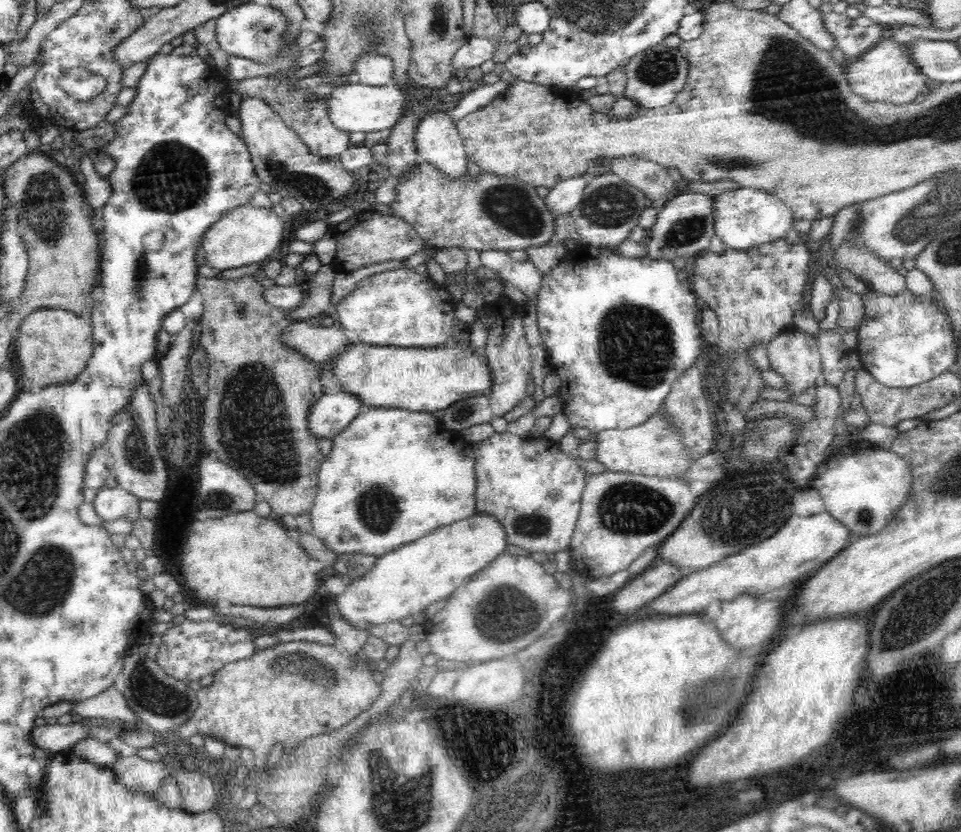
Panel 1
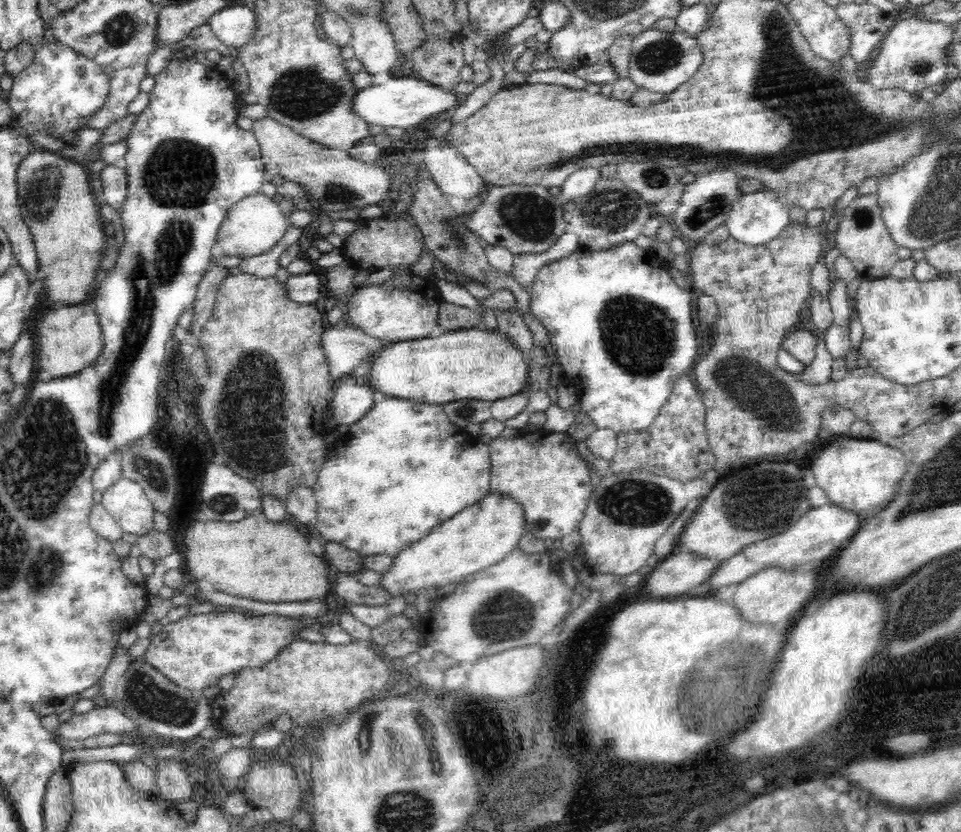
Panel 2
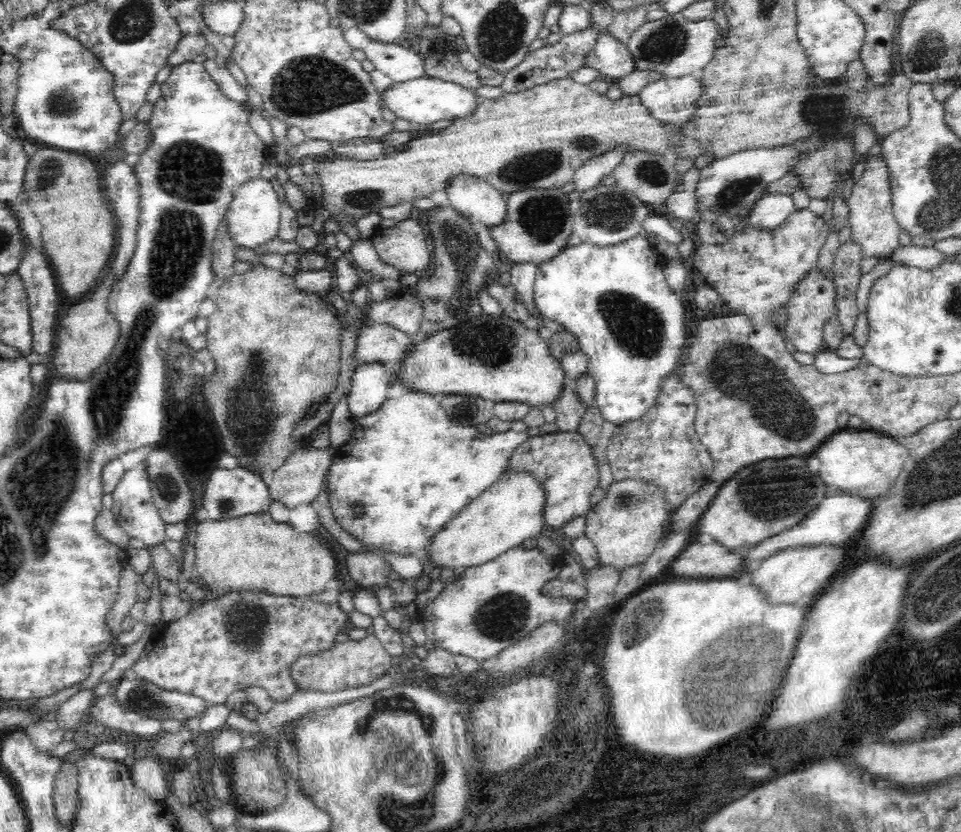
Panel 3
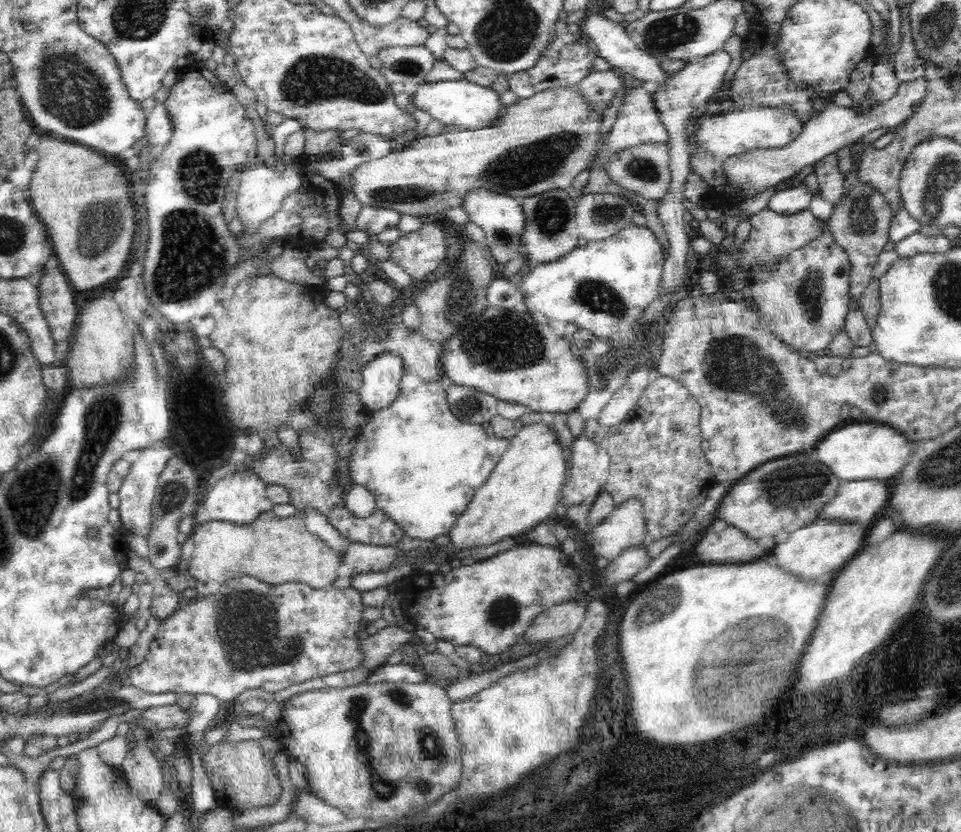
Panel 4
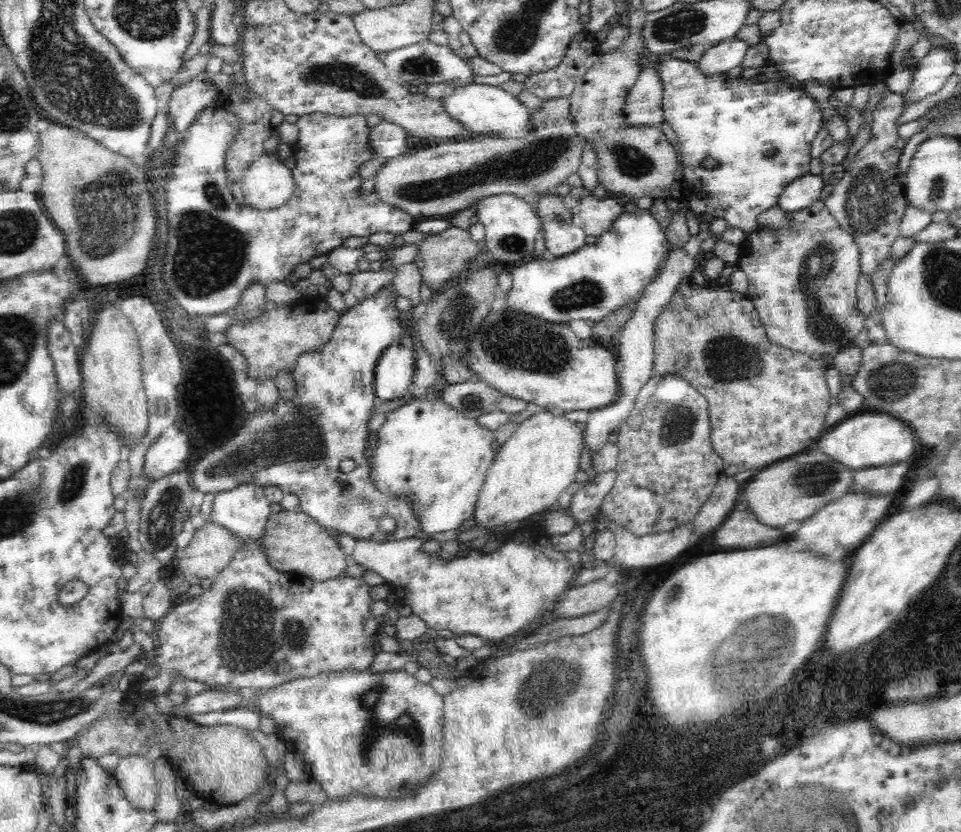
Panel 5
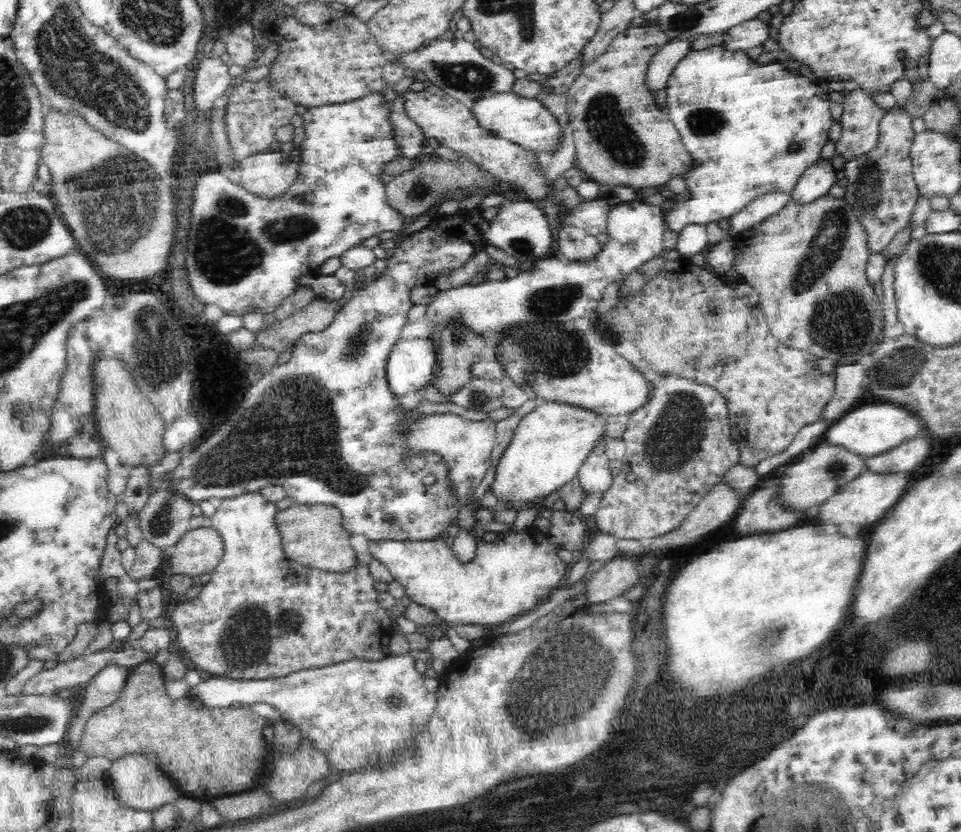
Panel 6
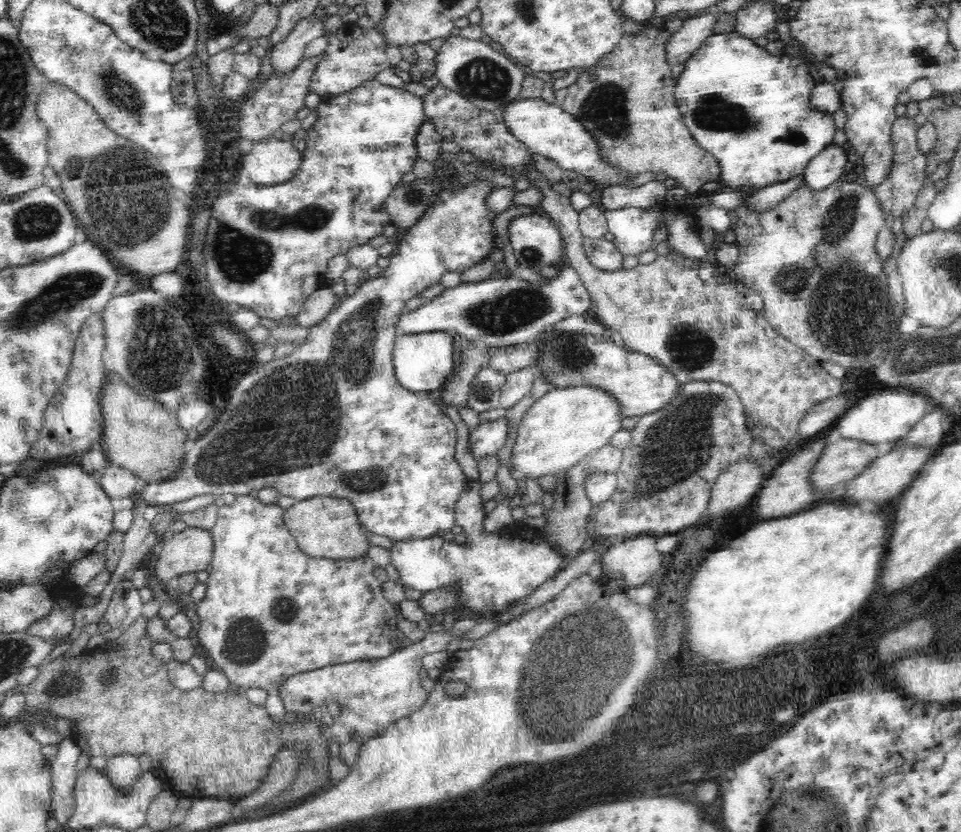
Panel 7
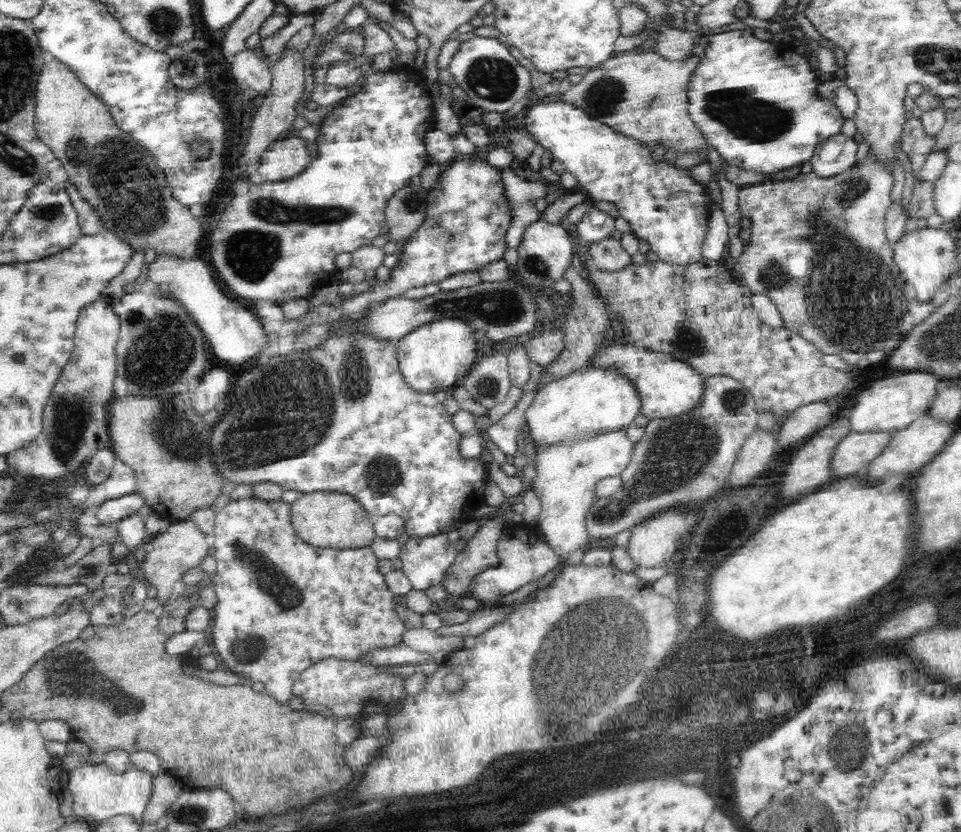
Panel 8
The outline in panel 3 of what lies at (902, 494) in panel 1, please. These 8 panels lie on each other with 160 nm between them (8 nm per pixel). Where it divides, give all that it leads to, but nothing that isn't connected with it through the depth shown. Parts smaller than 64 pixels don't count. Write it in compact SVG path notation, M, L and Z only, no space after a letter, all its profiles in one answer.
M861 428L836 430L815 450L821 462L818 475L831 489L860 495L860 498L878 501L883 497L901 473L909 457L908 449L891 436Z

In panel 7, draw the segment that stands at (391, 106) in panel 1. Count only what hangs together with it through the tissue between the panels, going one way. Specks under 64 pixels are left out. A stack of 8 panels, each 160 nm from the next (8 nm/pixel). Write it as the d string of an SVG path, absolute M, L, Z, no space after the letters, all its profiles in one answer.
M514 99L505 104L501 110L504 126L533 154L545 156L556 161L563 170L574 170L600 184L612 186L618 182L624 182L631 176L618 174L616 168L611 167L611 163L599 154L599 142L591 135L591 131L583 126L583 123L574 114L568 114L561 105L556 103L546 103L540 99Z

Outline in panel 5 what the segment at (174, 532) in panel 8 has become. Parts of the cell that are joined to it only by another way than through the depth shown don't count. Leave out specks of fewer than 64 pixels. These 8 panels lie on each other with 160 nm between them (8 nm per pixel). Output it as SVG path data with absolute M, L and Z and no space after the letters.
M207 521L196 530L189 545L178 555L178 574L183 577L215 579L240 550L242 540L228 530Z

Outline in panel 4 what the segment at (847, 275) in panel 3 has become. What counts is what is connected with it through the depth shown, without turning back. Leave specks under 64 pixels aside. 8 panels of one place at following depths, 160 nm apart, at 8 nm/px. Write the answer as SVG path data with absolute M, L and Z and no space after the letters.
M855 182L849 193L845 197L842 194L837 205L833 205L827 224L836 242L844 248L850 259L852 268L849 295L852 303L859 300L866 286L873 280L872 270L883 252L883 247L889 242L888 229L891 219L891 208L885 198L877 190L861 182Z

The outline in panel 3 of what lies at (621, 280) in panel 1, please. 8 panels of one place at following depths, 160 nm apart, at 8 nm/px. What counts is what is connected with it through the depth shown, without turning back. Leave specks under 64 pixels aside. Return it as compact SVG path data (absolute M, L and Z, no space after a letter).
M638 234L615 246L588 242L566 247L552 261L537 266L533 288L536 307L544 319L558 322L566 332L576 336L576 347L587 358L586 374L595 381L595 407L606 422L621 425L640 418L656 402L661 384L675 374L684 354L684 342L688 342L685 299L669 288L664 263L651 241Z

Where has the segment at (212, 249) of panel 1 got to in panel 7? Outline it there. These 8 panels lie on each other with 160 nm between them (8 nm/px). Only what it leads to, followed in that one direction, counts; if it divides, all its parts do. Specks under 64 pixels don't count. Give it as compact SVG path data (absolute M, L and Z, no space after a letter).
M273 136L260 142L256 142L252 149L243 154L242 168L248 172L251 184L260 184L264 186L268 183L286 182L293 177L295 172L300 168L303 159L303 153L294 149L294 141L275 139Z

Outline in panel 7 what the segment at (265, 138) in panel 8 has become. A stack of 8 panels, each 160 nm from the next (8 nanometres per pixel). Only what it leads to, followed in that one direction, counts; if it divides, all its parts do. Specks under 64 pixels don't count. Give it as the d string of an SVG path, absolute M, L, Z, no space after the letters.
M314 15L307 16L296 23L288 33L288 38L273 46L270 51L268 60L271 61L273 72L278 75L291 73L300 64L300 61L304 60L302 53L307 45L324 34L324 21Z

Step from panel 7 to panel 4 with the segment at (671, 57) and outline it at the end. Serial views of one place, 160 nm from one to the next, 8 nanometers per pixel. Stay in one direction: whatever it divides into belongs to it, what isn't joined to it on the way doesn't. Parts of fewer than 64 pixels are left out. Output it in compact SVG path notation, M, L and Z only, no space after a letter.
M644 87L628 89L625 91L622 108L618 110L618 118L616 118L616 122L605 140L605 145L595 156L595 163L591 166L591 170L596 170L596 168L604 169L604 166L608 166L608 162L612 162L612 156L616 154L617 151L626 150L626 148L630 146L650 142L665 143L667 145L667 141L667 132L652 102L652 93L646 91Z

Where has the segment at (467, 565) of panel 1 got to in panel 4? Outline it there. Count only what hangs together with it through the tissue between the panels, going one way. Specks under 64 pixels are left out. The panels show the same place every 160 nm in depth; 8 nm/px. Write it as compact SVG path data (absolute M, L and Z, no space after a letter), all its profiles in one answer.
M524 425L509 439L500 462L496 462L488 480L476 490L456 526L447 534L449 541L458 549L480 548L524 535L540 523L551 521L566 474L564 451L552 425Z

